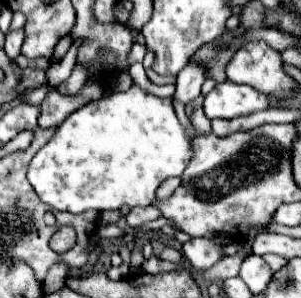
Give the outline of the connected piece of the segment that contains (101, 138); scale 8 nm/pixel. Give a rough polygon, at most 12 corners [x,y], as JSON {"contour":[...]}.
{"contour":[[127,91],[73,111],[29,165],[43,203],[147,207],[195,129]]}

